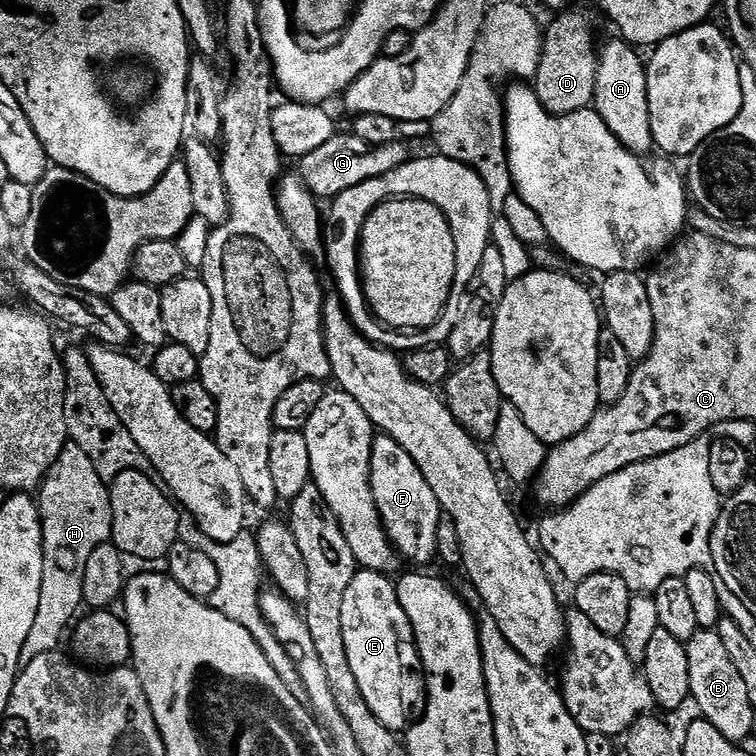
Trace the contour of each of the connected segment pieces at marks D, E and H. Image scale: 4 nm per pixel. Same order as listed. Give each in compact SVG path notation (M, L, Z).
M565 10L555 17L552 25L547 25L543 33L544 49L540 55L540 65L534 77L536 96L547 112L564 116L567 112L580 112L589 107L596 98L596 65L598 63L598 44L592 41L592 24L577 10Z
M357 571L350 586L346 586L346 598L342 598L342 642L346 642L346 658L350 658L350 670L354 670L366 706L370 706L382 726L397 734L403 733L410 724L404 709L404 656L400 653L400 631L407 628L408 619L398 602L395 583L382 572Z
M65 444L64 449L56 455L55 464L38 489L38 507L40 525L44 531L42 594L38 598L34 626L30 626L26 646L22 646L21 665L34 662L38 654L55 652L61 647L60 639L64 631L66 636L70 625L77 619L76 611L84 604L82 582L86 574L86 562L90 562L90 554L94 554L98 546L112 539L109 485L98 474L94 462L90 462L86 450L76 444Z

